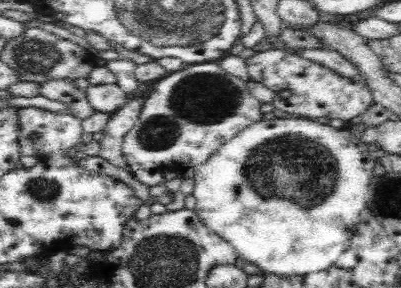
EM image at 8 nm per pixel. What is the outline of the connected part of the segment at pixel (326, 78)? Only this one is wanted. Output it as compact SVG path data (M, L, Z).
M279 49L259 51L246 60L252 82L264 84L273 92L291 90L291 97L274 102L274 112L281 115L324 121L339 118L346 122L356 122L362 112L369 108L374 100L371 91L363 82L355 82L340 76L333 70L316 62L301 58L295 53Z

